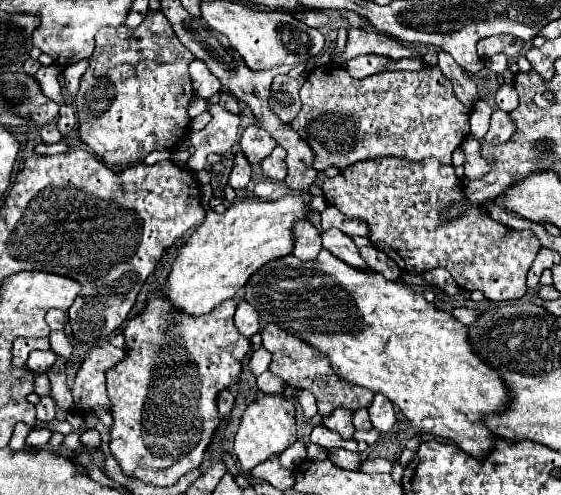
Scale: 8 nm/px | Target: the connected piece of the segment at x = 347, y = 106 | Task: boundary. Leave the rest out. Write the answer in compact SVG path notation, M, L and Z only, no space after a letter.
M328 62L308 74L304 86L300 88L300 98L302 110L288 126L314 150L312 166L318 172L330 166L342 170L358 160L382 156L402 156L412 162L426 156L436 156L442 164L450 164L452 152L470 134L470 108L454 96L452 82L440 72L438 66L424 66L418 72L380 72L354 80L340 64Z

